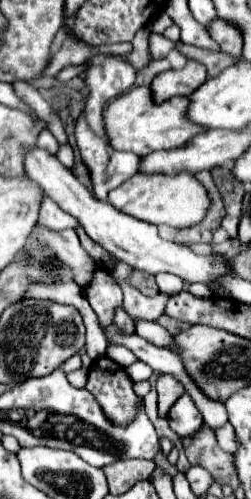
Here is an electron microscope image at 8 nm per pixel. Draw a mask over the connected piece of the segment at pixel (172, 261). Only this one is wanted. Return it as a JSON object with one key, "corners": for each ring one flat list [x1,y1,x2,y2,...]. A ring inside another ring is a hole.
{"corners":[[33,147,31,151,25,153,23,167,25,167,27,177,33,183,37,183,61,209,65,209,65,213,79,219,81,227,87,231,87,235,93,241,103,245,113,257,131,265,133,269,141,269,141,271,147,271,151,275,157,275,161,271,169,271,169,273,179,275,181,279,187,279,189,283,205,283,209,287,215,283,215,279,219,275,229,273,229,267,227,267,223,255,209,255,209,257,195,255,187,245,177,245,173,241,161,239,155,225,139,221,131,215,119,213,107,201,93,199,89,189,83,187,75,179,75,175,57,157,53,157,49,151,45,151,41,147]]}

